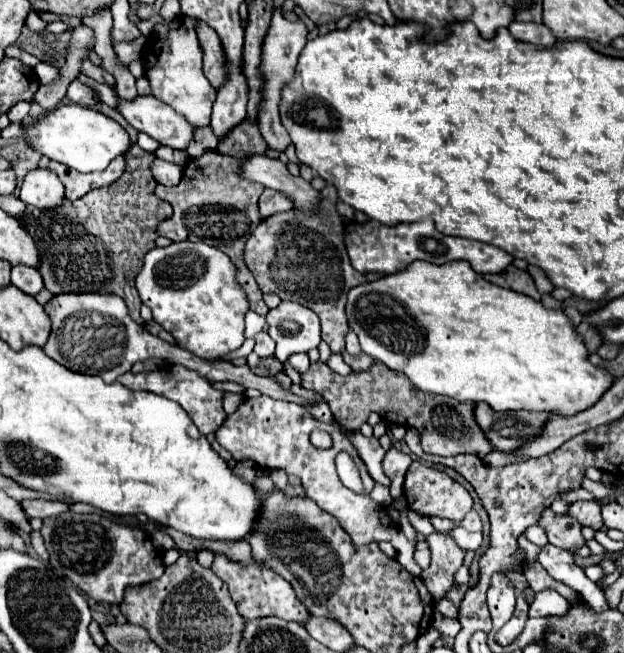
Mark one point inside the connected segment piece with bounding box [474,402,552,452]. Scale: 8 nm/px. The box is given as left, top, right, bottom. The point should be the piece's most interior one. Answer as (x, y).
(504, 431)

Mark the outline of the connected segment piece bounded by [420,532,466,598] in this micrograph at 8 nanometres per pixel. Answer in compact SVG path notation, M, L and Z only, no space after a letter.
M434 532L428 536L428 546L432 552L430 569L423 570L420 578L434 598L442 598L452 588L454 572L462 566L466 552L454 544L448 532Z

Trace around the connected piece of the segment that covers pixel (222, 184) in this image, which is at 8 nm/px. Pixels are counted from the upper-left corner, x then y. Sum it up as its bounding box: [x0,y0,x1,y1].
[156,152,268,314]

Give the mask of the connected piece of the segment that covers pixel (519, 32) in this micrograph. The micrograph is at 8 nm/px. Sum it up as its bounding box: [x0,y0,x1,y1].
[508,22,556,46]

